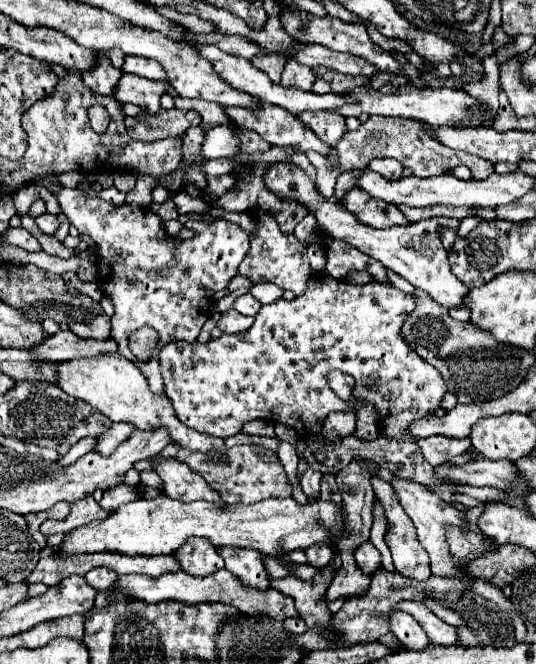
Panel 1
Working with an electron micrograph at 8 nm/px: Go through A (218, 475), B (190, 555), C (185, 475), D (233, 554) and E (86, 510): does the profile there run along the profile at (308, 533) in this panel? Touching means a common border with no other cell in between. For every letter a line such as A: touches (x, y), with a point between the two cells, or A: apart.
A: touches (258, 500)
B: touches (195, 538)
C: touches (194, 501)
D: touches (242, 547)
E: touches (91, 522)

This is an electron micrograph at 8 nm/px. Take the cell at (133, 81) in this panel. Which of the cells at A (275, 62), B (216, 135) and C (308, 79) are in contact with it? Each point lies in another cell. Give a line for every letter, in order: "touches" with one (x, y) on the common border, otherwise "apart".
A: apart
B: apart
C: apart

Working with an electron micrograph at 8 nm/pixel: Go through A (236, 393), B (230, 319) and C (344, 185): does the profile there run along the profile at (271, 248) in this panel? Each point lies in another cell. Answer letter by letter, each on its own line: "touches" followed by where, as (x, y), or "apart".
A: touches (306, 285)
B: apart
C: apart

